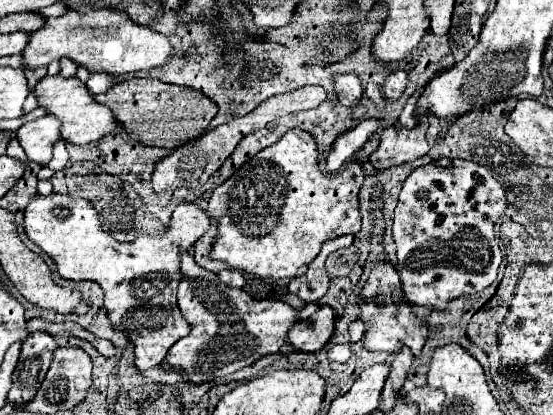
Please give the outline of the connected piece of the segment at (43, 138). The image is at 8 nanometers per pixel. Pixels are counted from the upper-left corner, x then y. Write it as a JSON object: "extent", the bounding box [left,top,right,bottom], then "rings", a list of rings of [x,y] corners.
{"extent":[16,114,60,166],"rings":[[[46,114],[34,122],[26,122],[16,130],[20,146],[28,154],[28,160],[44,166],[52,158],[52,148],[60,140],[60,120]]]}

